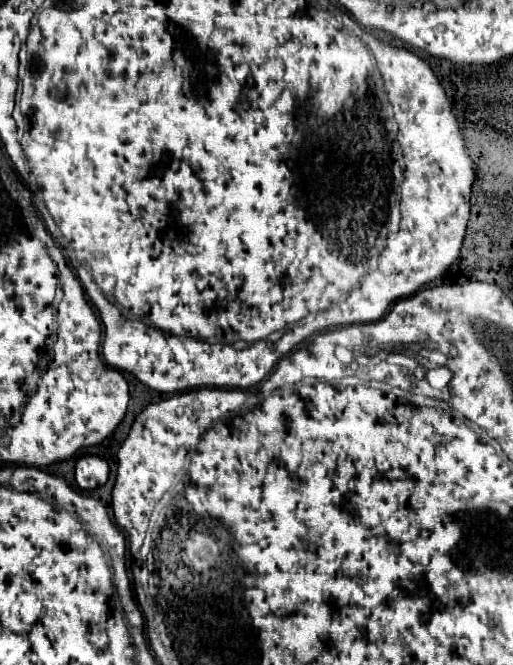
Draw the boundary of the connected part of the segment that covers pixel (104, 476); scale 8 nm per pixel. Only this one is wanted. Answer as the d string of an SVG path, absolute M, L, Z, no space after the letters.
M80 455L76 459L76 483L80 489L96 489L108 481L110 467L98 455Z

